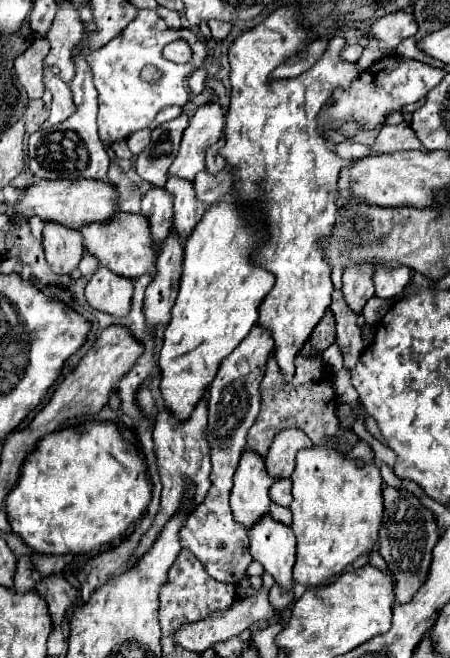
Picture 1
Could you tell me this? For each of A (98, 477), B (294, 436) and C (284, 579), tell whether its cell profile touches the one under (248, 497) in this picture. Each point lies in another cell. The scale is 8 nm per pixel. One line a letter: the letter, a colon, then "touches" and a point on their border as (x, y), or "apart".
A: apart
B: touches (267, 471)
C: touches (257, 521)

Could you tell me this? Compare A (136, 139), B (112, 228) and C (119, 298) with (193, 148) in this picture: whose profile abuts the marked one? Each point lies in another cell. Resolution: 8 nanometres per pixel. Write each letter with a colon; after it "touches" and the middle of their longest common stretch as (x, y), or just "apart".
A: apart
B: apart
C: apart

